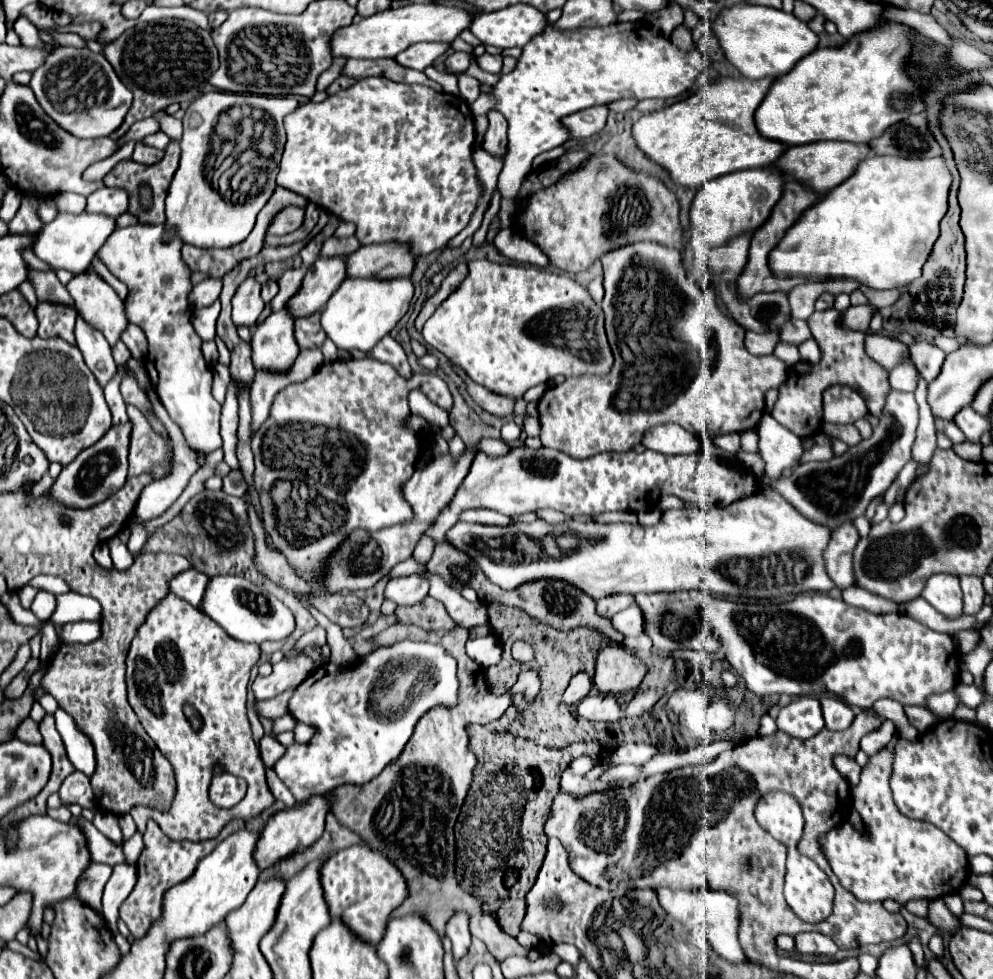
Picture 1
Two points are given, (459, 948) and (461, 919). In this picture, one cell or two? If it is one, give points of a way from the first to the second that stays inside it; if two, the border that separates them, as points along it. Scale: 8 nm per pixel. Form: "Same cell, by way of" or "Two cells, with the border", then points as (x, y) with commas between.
Same cell, by way of (461, 939)

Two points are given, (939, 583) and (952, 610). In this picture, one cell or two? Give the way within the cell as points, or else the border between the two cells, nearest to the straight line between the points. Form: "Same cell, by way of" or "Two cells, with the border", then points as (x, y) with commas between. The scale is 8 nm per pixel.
Same cell, by way of (945, 597)

